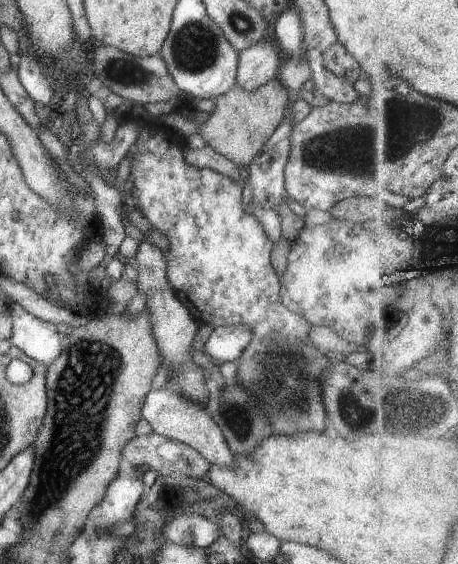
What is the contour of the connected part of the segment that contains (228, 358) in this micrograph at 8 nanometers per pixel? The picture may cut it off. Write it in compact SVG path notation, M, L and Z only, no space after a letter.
M242 324L214 327L205 344L206 354L221 365L228 366L242 356L243 350L252 342L252 330Z

